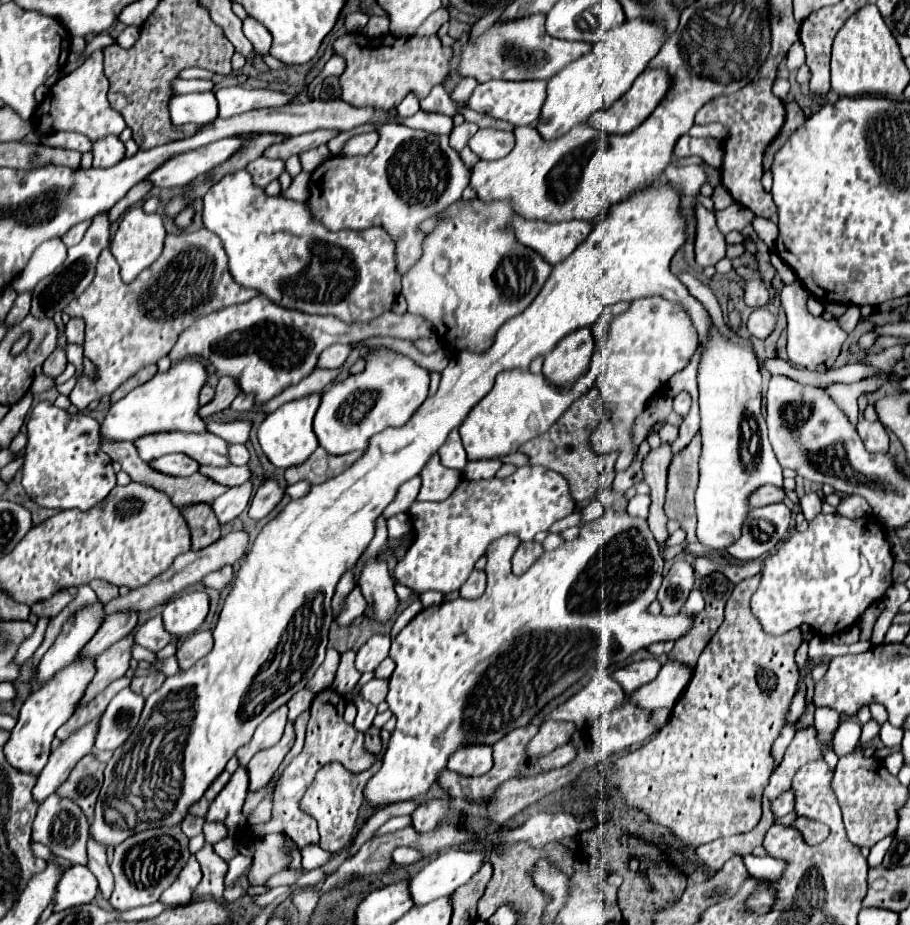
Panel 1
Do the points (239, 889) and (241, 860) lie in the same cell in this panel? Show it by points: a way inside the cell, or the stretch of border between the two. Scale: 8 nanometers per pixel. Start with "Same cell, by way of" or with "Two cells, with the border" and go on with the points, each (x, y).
Two cells, with the border (225, 888), (233, 888), (238, 883), (238, 879), (250, 869)

